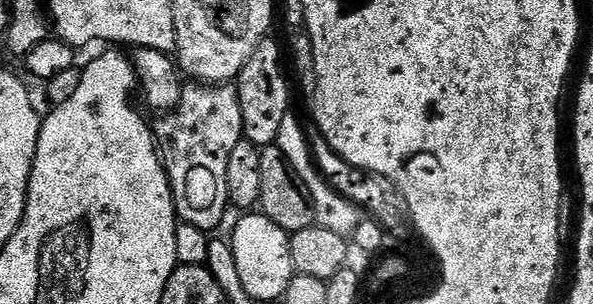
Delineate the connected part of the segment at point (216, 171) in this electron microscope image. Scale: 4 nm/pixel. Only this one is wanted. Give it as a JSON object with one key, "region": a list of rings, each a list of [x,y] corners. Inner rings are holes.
{"region":[[[192,83],[184,87],[179,105],[156,120],[159,121],[153,124],[155,147],[171,183],[176,217],[203,232],[214,233],[214,228],[222,225],[223,216],[229,211],[229,154],[233,154],[237,142],[244,139],[238,91],[231,86]]]}

